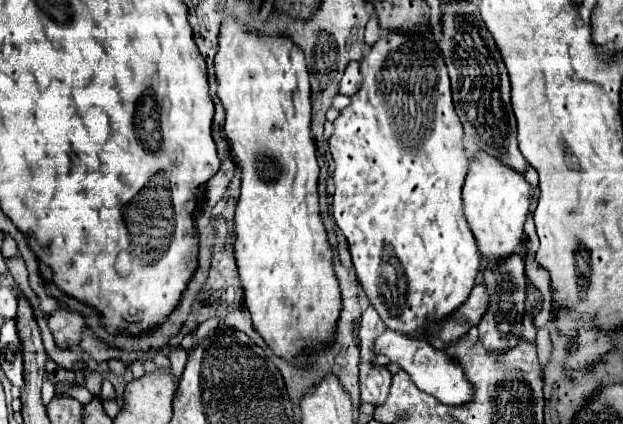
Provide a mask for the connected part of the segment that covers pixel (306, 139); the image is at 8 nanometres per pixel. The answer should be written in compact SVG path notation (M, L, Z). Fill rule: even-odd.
M225 18L219 30L219 50L215 54L215 76L217 76L217 96L227 112L225 118L225 134L227 134L227 142L231 146L231 150L235 152L239 166L241 166L241 196L237 202L237 210L235 210L235 260L237 260L237 268L239 268L239 276L241 276L241 286L245 290L245 308L251 312L253 318L253 326L255 330L265 338L265 342L269 344L269 348L289 360L295 362L297 356L305 350L305 348L315 348L315 346L323 346L323 342L331 340L331 334L335 332L335 322L339 318L339 310L341 310L341 292L339 292L339 284L333 272L333 264L331 264L331 246L327 242L327 234L325 234L325 226L321 222L319 216L319 194L317 194L317 178L319 178L319 164L317 164L317 154L315 154L315 142L311 136L311 100L309 100L309 72L305 68L305 56L303 50L285 36L263 36L259 32L249 32L243 22L239 22L237 18Z

